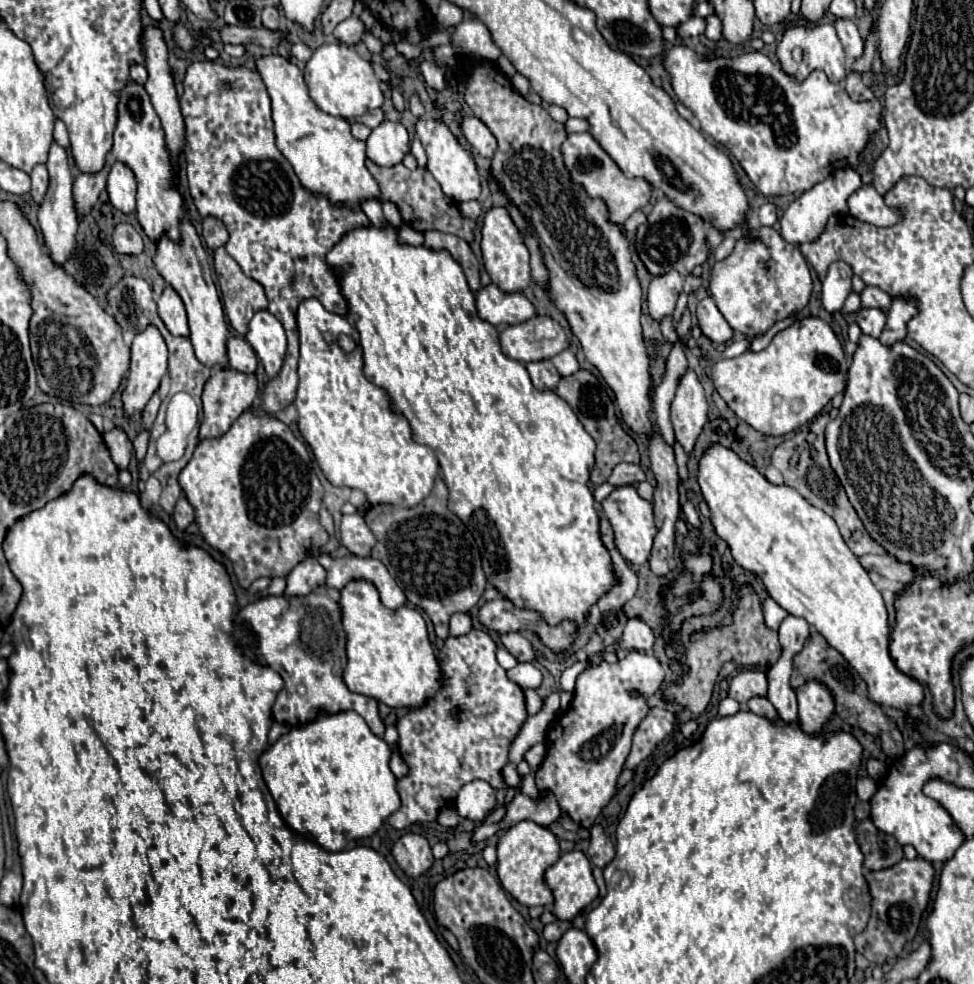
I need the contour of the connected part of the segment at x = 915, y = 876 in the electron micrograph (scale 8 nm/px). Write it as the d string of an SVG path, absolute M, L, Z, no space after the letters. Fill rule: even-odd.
M920 856L914 860L902 858L898 864L894 864L894 868L866 872L866 882L870 886L874 902L872 902L872 916L866 930L854 940L856 950L874 964L884 964L886 960L896 958L904 950L904 946L914 940L918 932L918 926L930 902L934 876L936 872L932 862Z

